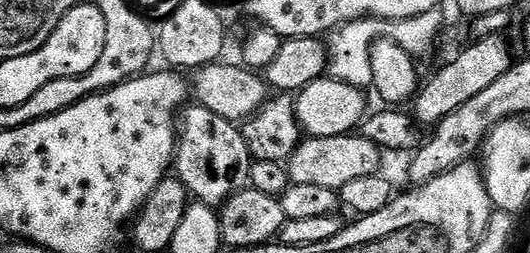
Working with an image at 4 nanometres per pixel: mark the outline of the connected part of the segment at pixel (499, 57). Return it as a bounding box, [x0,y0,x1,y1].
[413,35,513,127]

